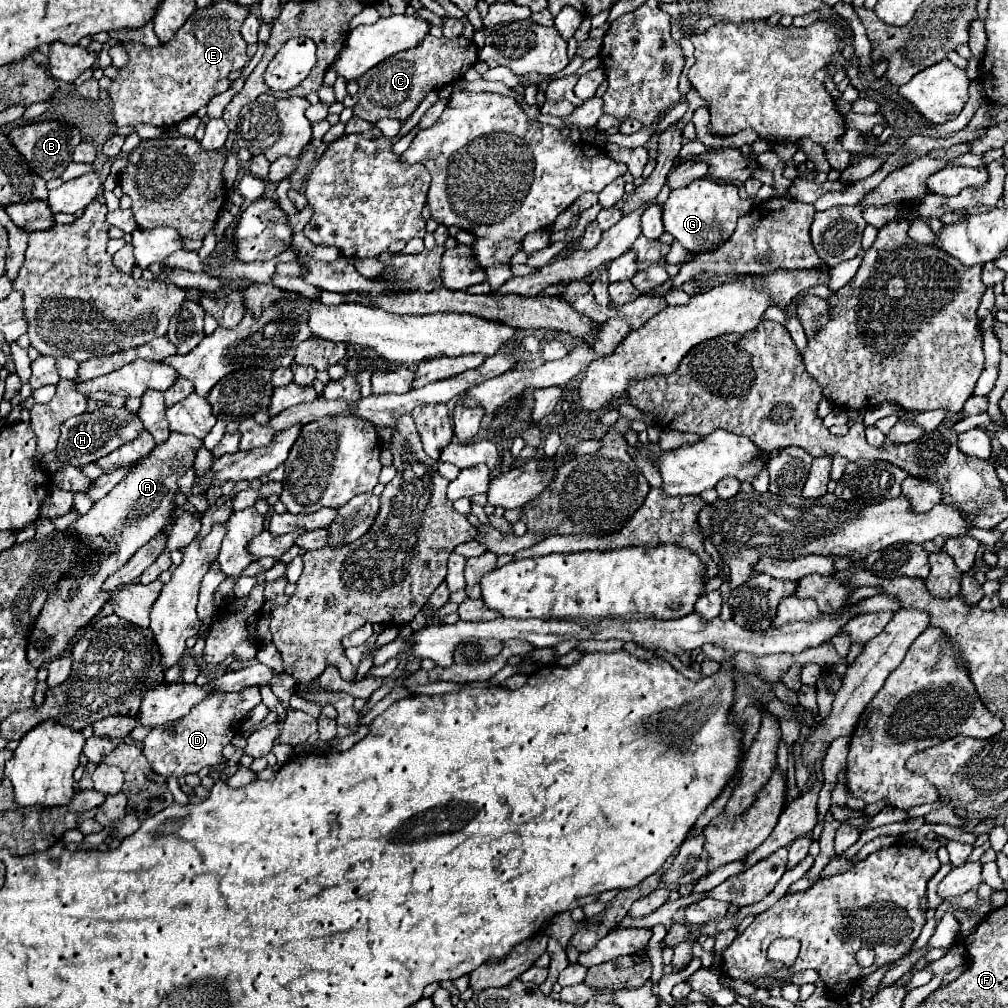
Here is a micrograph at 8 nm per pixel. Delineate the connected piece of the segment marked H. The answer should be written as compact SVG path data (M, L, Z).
M102 406L96 408L94 412L84 412L80 416L72 416L70 420L66 420L60 428L60 440L58 440L58 460L60 466L62 464L72 464L72 466L82 466L82 464L90 464L106 454L110 454L112 450L120 448L122 444L138 438L144 432L144 424L138 418L138 414L130 412L126 406L122 408L114 408L114 406Z

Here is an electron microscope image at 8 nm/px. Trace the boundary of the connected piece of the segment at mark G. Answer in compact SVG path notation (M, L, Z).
M700 178L684 188L670 192L662 208L664 228L690 252L714 250L718 246L712 244L714 240L726 242L732 236L736 228L736 220L744 210L742 204L744 200L738 196L738 188L734 184L720 184L720 182L710 182L708 178Z

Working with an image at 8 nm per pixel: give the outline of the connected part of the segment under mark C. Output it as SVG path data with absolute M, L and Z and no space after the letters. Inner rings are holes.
M426 34L422 44L386 58L358 80L360 92L358 104L354 106L354 116L364 118L372 124L376 124L380 118L396 118L404 122L412 116L412 112L430 90L442 90L444 86L458 82L474 66L476 60L478 46L472 40L464 36L436 38L432 34Z

